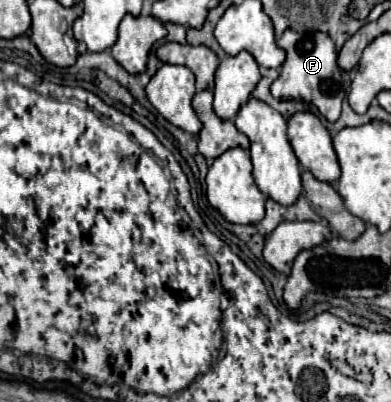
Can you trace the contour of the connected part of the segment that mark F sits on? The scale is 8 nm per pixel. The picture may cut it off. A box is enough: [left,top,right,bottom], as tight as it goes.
[272,31,346,121]

